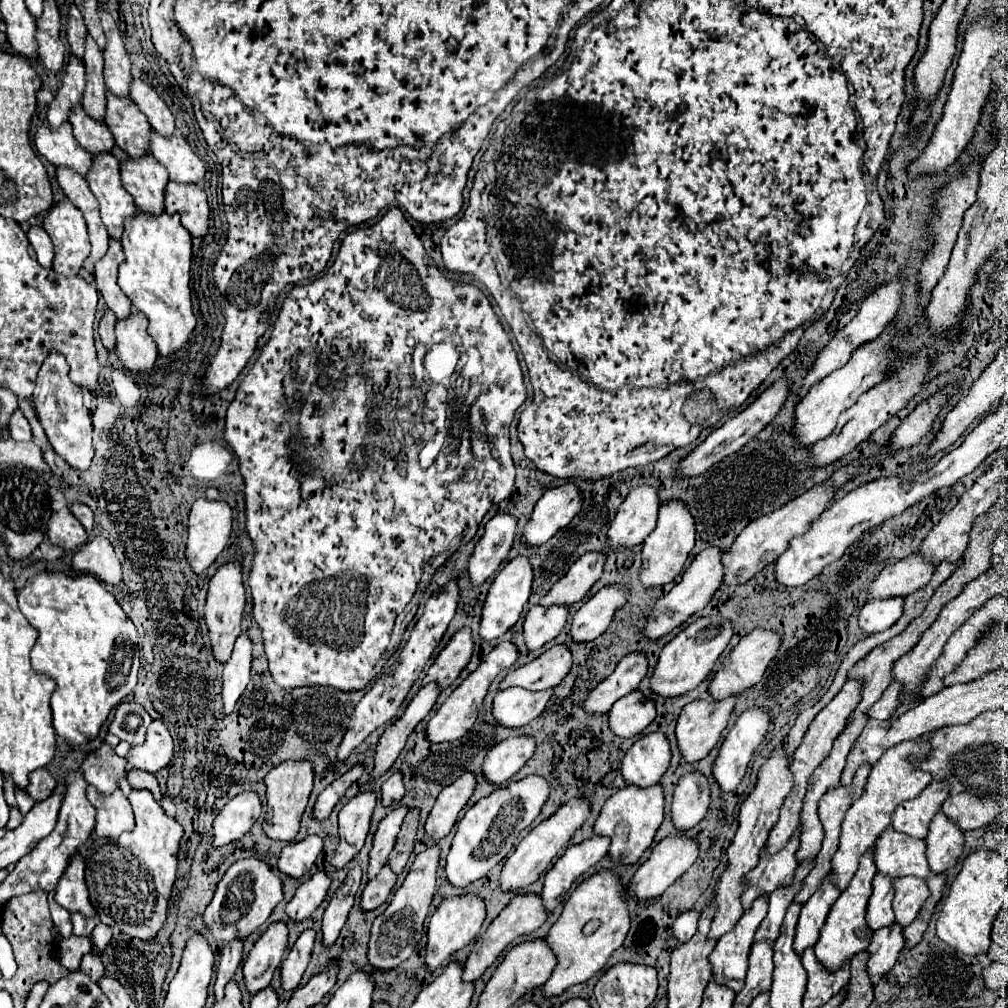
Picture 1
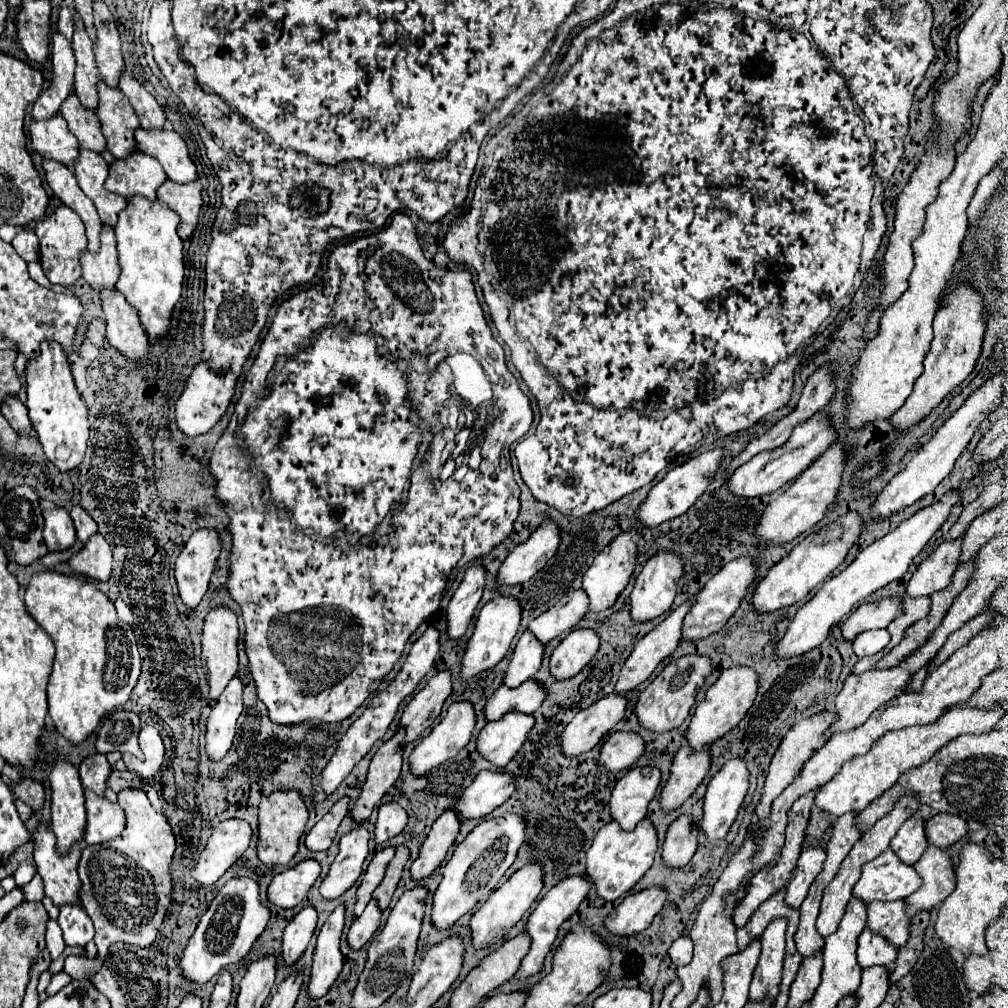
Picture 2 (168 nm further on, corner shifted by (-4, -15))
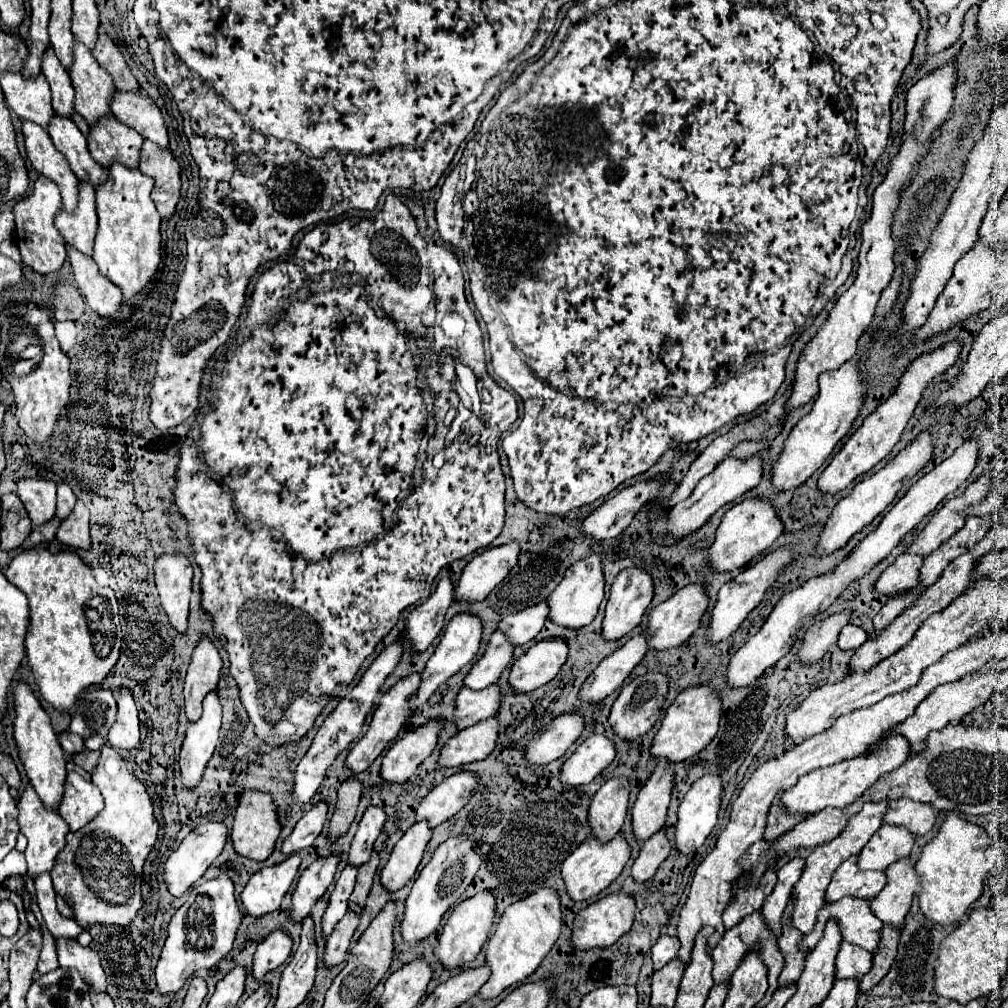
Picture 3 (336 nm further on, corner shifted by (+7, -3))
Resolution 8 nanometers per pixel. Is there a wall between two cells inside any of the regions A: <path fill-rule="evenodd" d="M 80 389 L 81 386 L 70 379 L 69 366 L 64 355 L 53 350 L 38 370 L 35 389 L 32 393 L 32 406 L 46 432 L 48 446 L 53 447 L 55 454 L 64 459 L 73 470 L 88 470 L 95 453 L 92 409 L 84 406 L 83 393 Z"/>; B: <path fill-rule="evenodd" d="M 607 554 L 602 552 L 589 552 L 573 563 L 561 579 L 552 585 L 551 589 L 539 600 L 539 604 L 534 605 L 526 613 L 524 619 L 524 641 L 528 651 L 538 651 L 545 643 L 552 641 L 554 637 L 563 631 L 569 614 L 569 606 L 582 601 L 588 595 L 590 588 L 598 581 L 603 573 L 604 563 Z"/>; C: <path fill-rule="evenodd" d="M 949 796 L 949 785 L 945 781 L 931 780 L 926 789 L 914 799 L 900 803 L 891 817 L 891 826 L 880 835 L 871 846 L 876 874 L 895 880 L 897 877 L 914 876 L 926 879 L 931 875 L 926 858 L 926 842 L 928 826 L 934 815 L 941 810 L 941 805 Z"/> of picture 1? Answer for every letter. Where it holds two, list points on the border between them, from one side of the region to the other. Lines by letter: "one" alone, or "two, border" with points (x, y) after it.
A: one
B: two, border (538, 604), (544, 607), (553, 604), (565, 604), (568, 606)
C: two, border (890, 826), (909, 836), (923, 839)

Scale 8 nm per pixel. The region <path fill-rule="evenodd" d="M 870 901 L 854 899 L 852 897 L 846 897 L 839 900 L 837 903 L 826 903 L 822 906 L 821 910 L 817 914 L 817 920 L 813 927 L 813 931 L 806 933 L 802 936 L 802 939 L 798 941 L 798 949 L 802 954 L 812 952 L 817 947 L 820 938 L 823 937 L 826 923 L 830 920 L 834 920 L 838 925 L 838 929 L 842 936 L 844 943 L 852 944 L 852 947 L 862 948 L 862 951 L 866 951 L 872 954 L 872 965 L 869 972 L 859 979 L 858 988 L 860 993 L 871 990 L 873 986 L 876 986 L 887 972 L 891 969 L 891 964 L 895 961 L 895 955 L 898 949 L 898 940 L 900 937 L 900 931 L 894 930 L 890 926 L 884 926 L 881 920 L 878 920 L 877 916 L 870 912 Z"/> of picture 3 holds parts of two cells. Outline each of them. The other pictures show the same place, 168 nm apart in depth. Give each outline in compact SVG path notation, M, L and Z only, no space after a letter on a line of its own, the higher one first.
M846 897L839 900L837 903L826 903L822 906L821 910L817 914L817 920L813 927L813 931L806 933L802 936L802 939L798 941L798 949L802 954L812 952L817 947L820 938L823 937L826 923L830 920L834 920L838 925L838 929L842 936L844 943L852 944L852 947L862 948L862 951L871 953L872 955L877 951L878 939L881 936L882 925L881 920L878 920L877 916L870 912L870 901L854 899L852 897Z
M890 926L881 928L877 951L872 955L871 969L869 969L869 972L865 976L859 979L858 988L860 993L871 990L889 972L891 964L895 961L899 937L899 930L894 930Z

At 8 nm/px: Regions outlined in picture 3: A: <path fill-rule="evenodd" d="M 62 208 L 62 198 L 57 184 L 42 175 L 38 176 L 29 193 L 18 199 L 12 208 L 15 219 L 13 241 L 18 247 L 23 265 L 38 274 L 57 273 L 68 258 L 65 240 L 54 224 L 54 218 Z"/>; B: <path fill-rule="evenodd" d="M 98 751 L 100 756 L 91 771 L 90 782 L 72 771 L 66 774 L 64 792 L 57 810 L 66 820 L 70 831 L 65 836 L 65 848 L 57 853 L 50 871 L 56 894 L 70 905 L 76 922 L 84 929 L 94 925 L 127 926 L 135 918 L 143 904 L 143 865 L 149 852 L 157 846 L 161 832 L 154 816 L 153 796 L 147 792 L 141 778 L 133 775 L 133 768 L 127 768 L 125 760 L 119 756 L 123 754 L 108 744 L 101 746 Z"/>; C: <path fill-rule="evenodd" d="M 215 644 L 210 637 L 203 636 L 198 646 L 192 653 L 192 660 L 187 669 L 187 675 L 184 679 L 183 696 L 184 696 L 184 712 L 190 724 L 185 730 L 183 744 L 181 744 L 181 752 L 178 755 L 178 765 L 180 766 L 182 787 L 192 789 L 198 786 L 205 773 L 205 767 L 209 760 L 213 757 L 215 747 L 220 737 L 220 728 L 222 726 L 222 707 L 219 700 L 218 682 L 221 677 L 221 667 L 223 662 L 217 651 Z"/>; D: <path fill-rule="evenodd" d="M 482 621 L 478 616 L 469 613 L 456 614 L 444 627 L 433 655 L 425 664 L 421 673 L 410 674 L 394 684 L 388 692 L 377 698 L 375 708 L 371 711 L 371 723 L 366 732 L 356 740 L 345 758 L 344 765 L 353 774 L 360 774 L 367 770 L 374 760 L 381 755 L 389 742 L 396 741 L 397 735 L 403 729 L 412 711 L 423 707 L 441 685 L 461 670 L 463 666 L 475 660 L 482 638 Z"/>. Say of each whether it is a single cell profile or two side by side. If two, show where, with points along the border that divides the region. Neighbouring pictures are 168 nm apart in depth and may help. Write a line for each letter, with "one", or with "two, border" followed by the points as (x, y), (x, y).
A: one
B: two, border (90, 782), (100, 792), (103, 804), (99, 811), (81, 827), (75, 831), (69, 831)
C: two, border (215, 691), (211, 691), (204, 698), (200, 717), (190, 723)
D: two, border (420, 673), (416, 689), (408, 698), (408, 706), (412, 710)

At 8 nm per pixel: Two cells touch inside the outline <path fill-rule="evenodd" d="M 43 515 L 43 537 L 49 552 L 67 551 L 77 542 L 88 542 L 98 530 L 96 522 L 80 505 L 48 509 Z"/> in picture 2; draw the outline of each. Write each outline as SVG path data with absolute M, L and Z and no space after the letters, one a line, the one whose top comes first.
M72 504L69 508L69 513L74 521L78 542L81 544L88 542L88 539L97 533L98 527L96 522L80 505Z
M56 507L43 511L44 542L49 552L63 552L77 544L78 537L69 508Z

